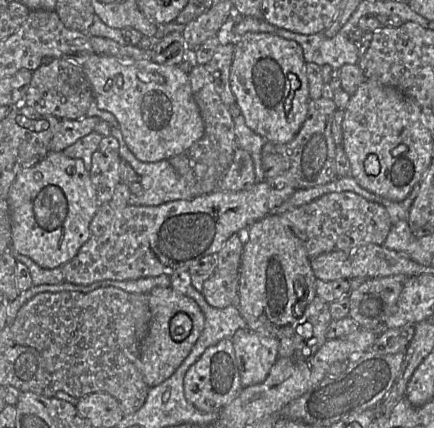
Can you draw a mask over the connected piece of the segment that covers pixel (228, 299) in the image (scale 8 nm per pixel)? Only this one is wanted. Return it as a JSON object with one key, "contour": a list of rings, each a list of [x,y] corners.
{"contour":[[[216,269],[215,273],[204,282],[200,293],[210,306],[224,309],[236,304],[238,283],[238,274],[221,275]]]}

